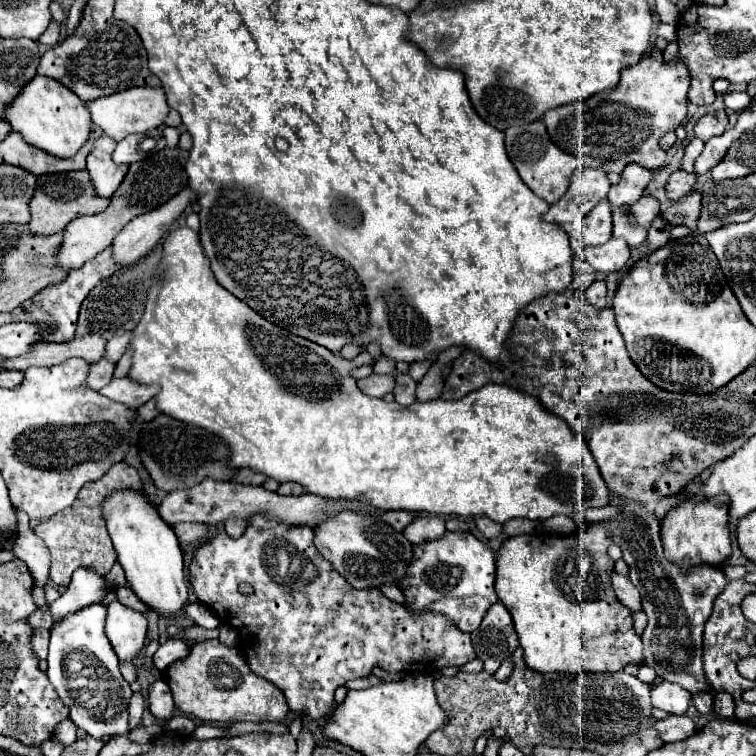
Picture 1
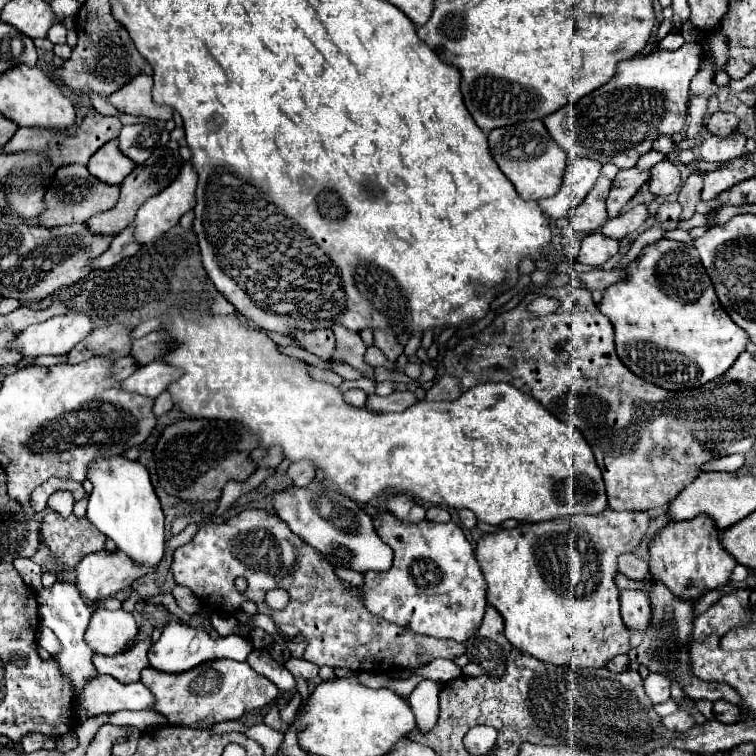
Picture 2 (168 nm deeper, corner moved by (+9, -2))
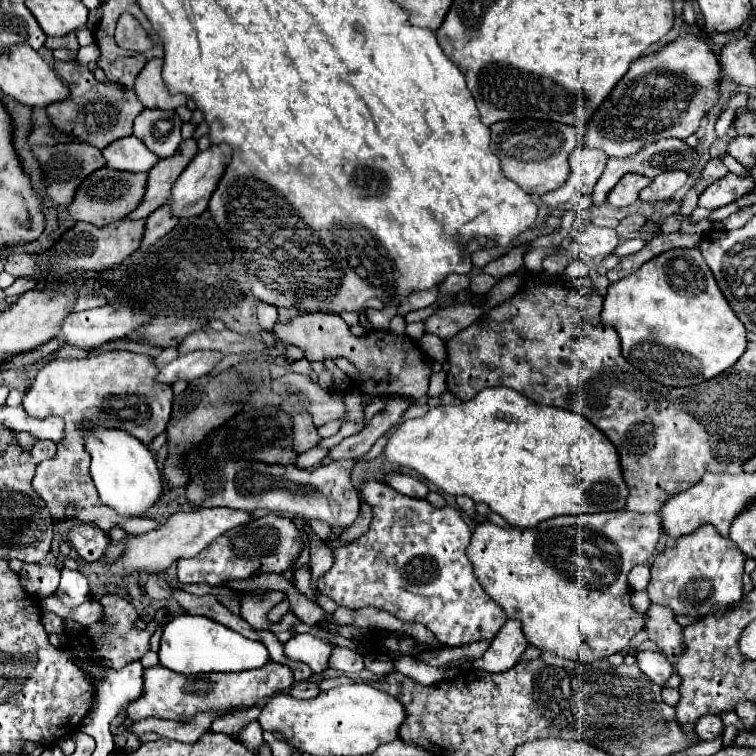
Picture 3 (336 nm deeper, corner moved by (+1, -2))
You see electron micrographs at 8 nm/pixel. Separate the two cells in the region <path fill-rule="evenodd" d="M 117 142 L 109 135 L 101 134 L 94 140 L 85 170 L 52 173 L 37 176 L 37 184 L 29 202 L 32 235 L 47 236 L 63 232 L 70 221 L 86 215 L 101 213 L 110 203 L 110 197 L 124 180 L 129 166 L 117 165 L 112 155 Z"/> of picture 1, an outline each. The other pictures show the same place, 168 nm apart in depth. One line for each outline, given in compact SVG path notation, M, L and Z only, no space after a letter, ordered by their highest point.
M101 134L94 140L86 161L87 171L97 197L110 198L124 180L129 166L117 165L112 155L117 142L109 135Z
M85 170L37 176L37 184L29 202L32 235L47 236L63 232L70 221L86 215L101 213L110 203L109 198L97 197Z

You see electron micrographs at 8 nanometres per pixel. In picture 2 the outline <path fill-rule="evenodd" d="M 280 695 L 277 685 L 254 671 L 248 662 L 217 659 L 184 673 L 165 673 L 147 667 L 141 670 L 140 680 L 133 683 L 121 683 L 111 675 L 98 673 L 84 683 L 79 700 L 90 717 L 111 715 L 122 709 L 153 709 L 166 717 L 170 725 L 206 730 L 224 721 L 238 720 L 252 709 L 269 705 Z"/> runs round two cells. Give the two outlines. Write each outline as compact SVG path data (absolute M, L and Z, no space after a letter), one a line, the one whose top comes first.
M231 659L208 661L184 673L165 673L147 667L141 670L140 680L155 698L153 710L166 717L170 725L198 730L238 720L252 709L269 705L281 695L277 685L254 671L248 662Z
M98 673L84 683L79 700L87 716L97 717L122 709L152 710L155 698L141 680L121 683L111 675Z

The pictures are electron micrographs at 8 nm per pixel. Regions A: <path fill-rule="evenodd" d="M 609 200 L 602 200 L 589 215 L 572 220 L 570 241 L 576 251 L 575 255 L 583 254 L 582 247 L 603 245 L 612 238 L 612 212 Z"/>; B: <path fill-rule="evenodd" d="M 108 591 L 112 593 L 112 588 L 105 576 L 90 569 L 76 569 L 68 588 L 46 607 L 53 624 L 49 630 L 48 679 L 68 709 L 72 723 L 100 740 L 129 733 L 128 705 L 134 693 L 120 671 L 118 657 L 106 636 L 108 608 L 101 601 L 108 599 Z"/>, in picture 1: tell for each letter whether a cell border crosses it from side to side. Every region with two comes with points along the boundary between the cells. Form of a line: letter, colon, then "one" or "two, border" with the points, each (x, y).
A: one
B: two, border (100, 603), (94, 602), (89, 604), (53, 625)

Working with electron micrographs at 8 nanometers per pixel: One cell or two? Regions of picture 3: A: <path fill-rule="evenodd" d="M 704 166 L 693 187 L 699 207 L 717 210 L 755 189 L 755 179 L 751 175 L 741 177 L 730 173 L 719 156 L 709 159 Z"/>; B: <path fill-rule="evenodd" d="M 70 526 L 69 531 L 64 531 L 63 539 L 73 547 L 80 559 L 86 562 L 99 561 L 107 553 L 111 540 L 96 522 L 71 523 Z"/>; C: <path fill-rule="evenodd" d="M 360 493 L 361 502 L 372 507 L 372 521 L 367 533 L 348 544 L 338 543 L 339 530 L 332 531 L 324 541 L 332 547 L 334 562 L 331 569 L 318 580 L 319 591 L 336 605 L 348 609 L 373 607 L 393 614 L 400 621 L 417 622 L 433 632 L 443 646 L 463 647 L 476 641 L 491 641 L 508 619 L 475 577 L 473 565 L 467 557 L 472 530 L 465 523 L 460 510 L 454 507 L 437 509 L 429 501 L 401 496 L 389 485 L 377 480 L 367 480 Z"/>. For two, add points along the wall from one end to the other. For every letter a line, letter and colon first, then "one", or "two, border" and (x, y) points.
A: two, border (729, 173), (714, 180), (698, 195)
B: one
C: one

